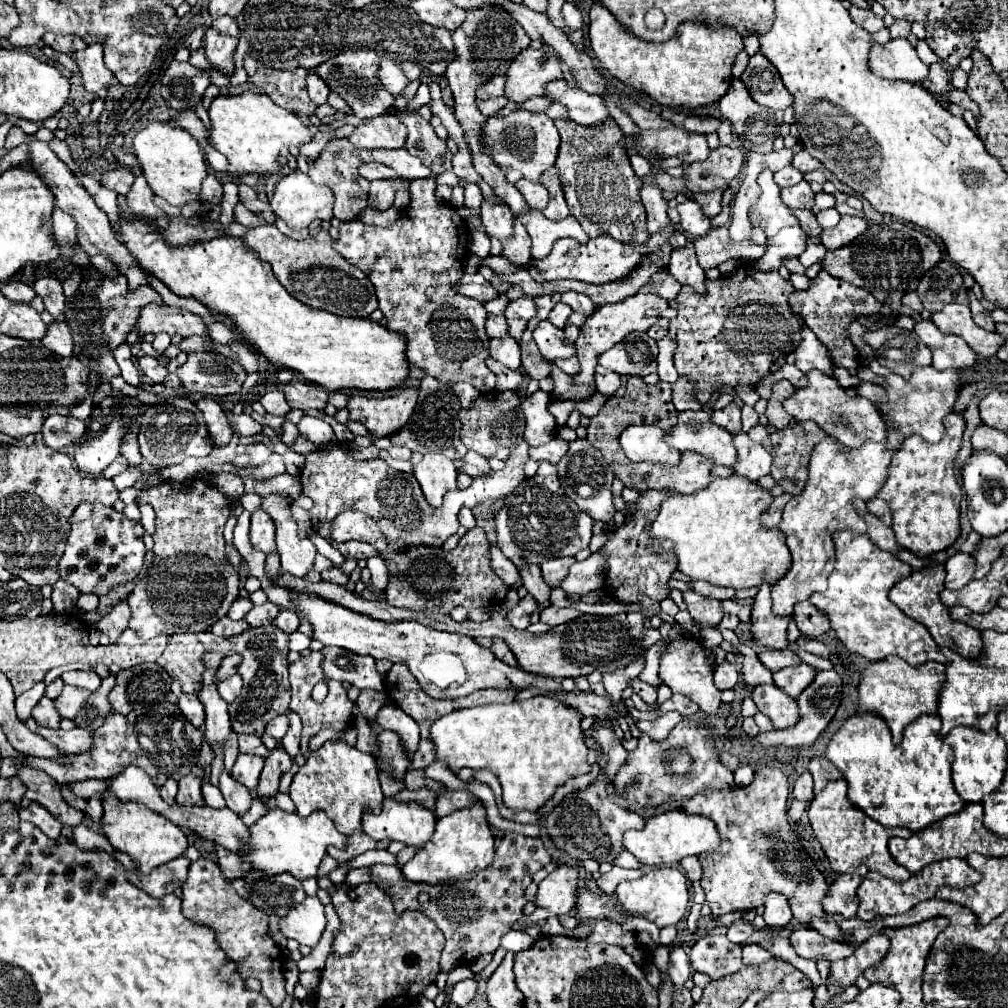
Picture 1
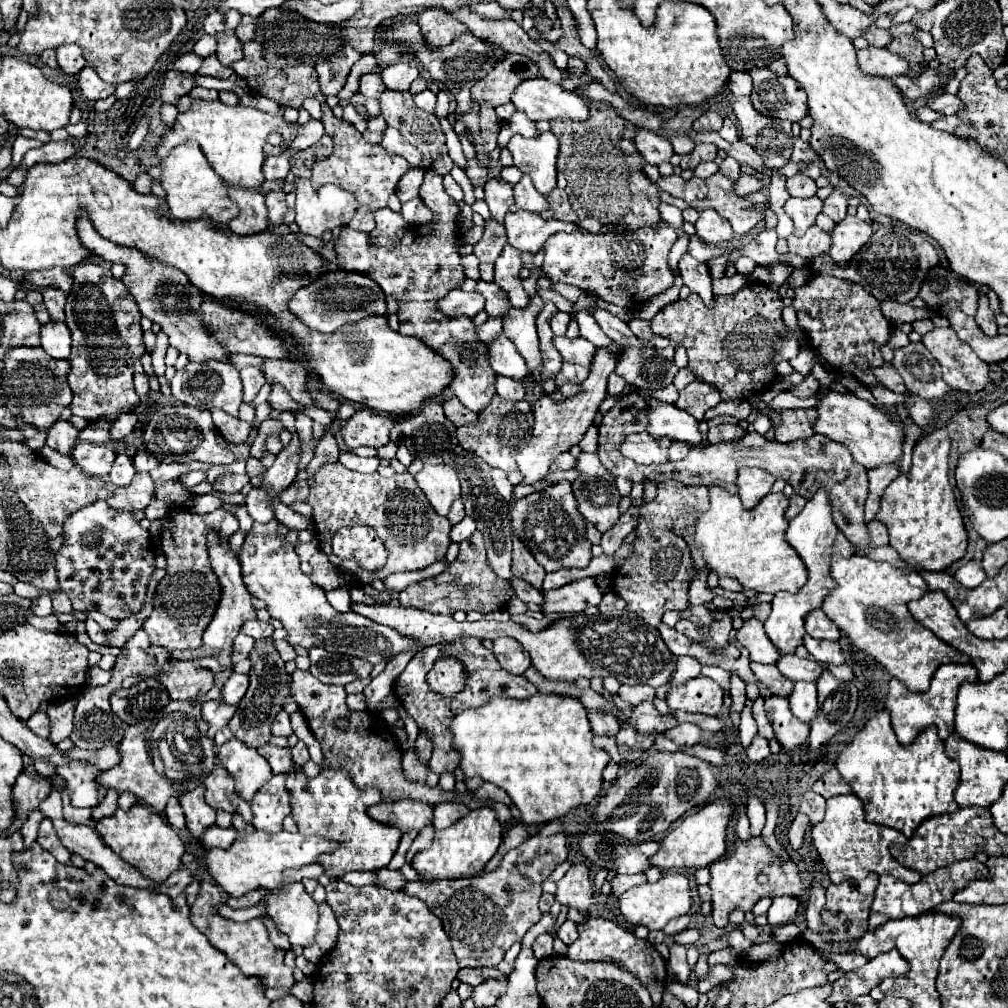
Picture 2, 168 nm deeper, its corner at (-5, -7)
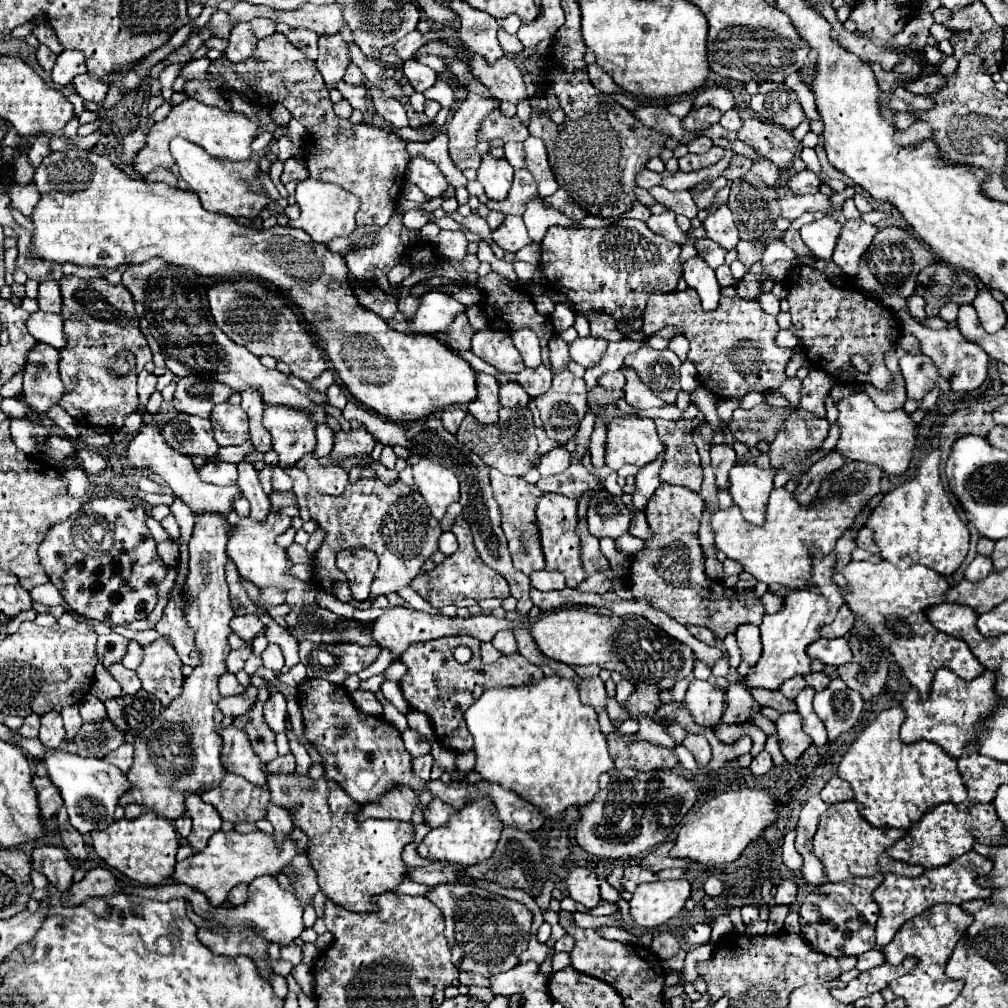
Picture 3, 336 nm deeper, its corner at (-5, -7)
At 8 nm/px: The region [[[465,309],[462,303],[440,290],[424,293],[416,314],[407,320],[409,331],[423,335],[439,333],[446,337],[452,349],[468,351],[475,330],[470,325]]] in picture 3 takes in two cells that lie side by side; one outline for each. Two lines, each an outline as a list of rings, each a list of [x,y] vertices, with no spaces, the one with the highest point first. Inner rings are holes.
[[[440,290],[421,295],[420,304],[412,319],[407,320],[409,331],[415,334],[434,335],[445,331],[449,323],[466,307]]]
[[[459,313],[457,317],[448,324],[445,331],[439,331],[440,335],[446,337],[446,341],[450,343],[452,349],[458,351],[468,351],[471,349],[471,340],[475,335],[475,330],[470,325],[467,313]]]

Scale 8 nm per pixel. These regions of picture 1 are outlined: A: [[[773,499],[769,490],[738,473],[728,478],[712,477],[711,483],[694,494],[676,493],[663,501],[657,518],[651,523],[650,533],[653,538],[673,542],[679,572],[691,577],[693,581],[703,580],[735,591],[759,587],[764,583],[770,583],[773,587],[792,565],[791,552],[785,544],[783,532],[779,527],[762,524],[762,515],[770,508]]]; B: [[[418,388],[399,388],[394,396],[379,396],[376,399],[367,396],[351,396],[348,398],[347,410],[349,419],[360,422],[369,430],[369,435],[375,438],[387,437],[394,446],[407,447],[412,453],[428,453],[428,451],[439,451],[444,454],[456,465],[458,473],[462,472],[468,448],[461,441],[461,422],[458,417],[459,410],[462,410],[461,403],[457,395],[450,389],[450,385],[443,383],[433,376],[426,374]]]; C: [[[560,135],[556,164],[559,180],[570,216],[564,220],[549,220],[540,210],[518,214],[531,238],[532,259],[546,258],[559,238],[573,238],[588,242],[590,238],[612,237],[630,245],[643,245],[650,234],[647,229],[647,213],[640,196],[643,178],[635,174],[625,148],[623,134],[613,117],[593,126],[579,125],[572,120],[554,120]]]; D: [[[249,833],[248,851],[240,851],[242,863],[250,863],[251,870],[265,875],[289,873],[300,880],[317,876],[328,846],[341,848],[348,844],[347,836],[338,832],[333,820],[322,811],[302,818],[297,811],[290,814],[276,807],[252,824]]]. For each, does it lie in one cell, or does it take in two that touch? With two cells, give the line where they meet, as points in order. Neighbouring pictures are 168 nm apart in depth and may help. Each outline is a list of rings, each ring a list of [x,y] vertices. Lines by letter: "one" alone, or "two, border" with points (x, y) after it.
A: one
B: two, border (418, 388), (417, 400), (409, 419), (401, 428), (386, 436)
C: two, border (570, 215), (575, 218), (590, 237)
D: one

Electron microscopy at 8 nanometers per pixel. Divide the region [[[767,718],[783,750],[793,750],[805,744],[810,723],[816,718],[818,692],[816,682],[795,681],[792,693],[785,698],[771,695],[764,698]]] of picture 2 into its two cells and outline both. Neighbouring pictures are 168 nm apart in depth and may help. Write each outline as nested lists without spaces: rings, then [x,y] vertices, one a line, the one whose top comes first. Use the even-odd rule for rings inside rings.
[[[793,682],[792,693],[787,698],[790,710],[800,721],[810,724],[813,718],[816,718],[818,709],[816,682]]]
[[[773,694],[764,698],[763,707],[783,750],[793,750],[807,742],[810,725],[795,717],[790,710],[788,698]]]

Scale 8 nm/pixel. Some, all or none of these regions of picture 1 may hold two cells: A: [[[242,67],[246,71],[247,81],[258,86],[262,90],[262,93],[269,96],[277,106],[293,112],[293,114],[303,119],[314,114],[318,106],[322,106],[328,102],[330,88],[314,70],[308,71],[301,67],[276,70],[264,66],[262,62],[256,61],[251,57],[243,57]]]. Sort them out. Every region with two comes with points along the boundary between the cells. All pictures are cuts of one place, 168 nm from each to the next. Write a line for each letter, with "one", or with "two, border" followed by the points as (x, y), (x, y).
A: two, border (308, 71), (305, 78), (307, 94), (317, 106)

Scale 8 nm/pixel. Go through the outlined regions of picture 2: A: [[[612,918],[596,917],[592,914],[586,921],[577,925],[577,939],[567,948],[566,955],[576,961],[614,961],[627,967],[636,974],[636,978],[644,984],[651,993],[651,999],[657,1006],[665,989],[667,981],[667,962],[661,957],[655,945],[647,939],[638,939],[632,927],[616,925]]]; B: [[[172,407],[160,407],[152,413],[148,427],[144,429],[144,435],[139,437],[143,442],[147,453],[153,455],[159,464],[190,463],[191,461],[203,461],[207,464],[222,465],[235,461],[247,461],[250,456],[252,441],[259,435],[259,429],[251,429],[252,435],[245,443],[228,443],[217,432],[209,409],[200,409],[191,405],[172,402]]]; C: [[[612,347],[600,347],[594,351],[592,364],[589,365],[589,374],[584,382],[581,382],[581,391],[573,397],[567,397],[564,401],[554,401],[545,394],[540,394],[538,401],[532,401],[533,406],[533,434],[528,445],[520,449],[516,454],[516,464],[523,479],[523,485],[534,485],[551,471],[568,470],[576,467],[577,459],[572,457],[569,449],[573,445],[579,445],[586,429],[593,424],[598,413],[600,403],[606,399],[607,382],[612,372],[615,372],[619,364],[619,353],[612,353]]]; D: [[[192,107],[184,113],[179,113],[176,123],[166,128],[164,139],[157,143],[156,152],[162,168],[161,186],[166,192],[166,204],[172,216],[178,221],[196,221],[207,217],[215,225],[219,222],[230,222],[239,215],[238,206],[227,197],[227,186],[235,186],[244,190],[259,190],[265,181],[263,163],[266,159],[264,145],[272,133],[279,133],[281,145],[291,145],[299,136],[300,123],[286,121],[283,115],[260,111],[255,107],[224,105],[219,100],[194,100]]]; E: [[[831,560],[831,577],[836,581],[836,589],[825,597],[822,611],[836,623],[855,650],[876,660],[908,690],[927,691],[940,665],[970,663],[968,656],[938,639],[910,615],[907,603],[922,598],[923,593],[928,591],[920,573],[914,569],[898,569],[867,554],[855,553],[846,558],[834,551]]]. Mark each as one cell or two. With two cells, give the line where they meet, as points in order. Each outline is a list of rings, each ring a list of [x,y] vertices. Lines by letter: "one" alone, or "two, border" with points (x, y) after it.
A: one
B: one
C: two, border (568, 451), (563, 450), (552, 461), (549, 465), (550, 471)
D: two, border (160, 161), (178, 143), (189, 139), (193, 140), (199, 146), (207, 163), (227, 185)
E: one

